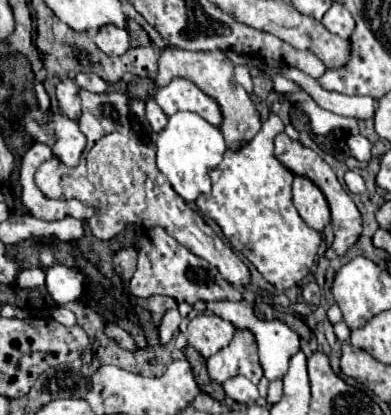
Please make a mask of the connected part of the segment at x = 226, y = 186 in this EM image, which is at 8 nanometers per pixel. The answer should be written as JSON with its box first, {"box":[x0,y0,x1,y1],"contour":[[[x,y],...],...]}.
{"box":[196,113,322,291],"contour":[[[270,113],[254,139],[236,151],[226,149],[224,159],[210,173],[212,191],[200,195],[196,205],[220,225],[230,245],[238,249],[276,291],[286,291],[310,273],[322,233],[312,231],[292,203],[294,173],[274,155],[274,137],[280,131],[284,131],[284,123],[276,113]]]}

